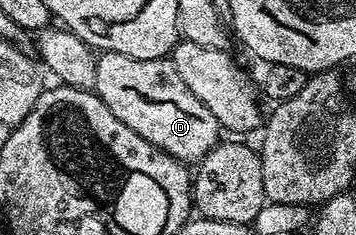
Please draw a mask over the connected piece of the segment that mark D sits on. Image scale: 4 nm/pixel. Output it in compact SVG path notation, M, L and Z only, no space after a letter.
M101 53L96 59L94 93L142 140L154 144L162 152L185 164L199 163L221 137L218 120L210 116L210 108L186 88L171 57L158 60L134 60L121 54Z

